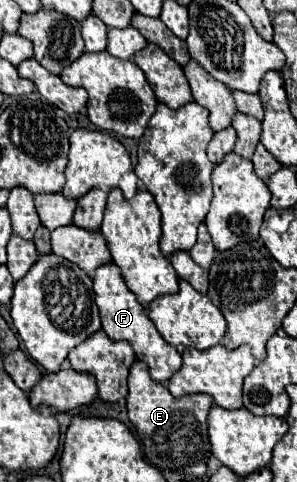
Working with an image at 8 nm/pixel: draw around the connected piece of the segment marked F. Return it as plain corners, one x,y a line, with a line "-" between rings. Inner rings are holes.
114,262
102,264
96,268
96,272
94,272
94,294
96,294
96,306
100,310
102,330
112,340
128,340
134,348
136,358
144,360
148,364
150,376
156,382
162,382
162,384
168,382
170,376
180,368
182,356
174,346
164,342
164,338
160,336
160,332
152,324
152,320
148,318
144,306
136,300
136,294
132,294
132,290
128,290
128,286
124,284
122,270

